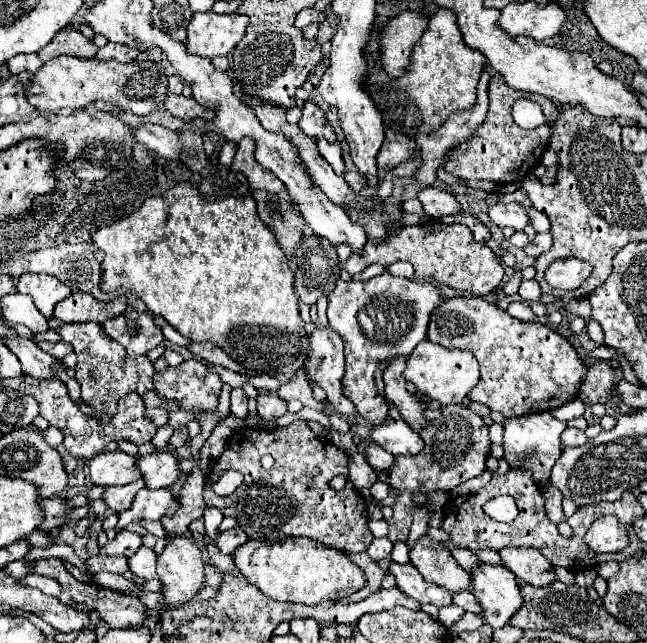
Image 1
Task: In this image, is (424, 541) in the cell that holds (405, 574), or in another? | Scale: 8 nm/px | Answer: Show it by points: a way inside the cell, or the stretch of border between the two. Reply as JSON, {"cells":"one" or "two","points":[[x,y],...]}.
{"cells":"two","points":[[410,562],[428,583],[446,588],[452,593]]}

